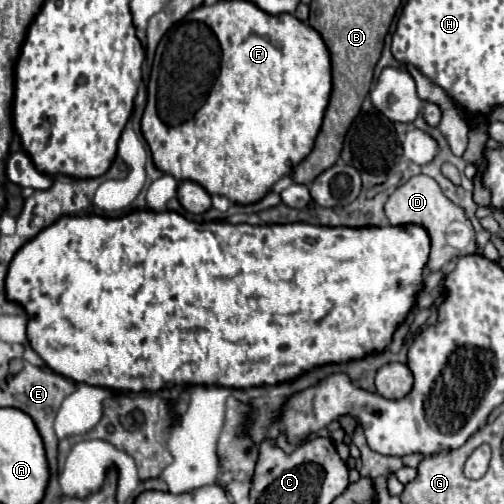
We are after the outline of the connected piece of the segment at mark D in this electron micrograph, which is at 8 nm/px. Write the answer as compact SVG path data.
M412 176L406 184L398 186L392 196L388 198L386 206L384 206L384 212L386 212L386 218L392 226L406 226L406 224L418 224L422 228L426 228L428 236L430 236L430 260L426 264L426 268L430 272L438 272L442 270L452 258L456 256L462 256L464 250L456 250L452 248L448 242L446 242L446 226L454 220L460 220L460 218L466 218L464 216L464 210L456 204L452 204L440 190L440 186L430 178L430 176Z

